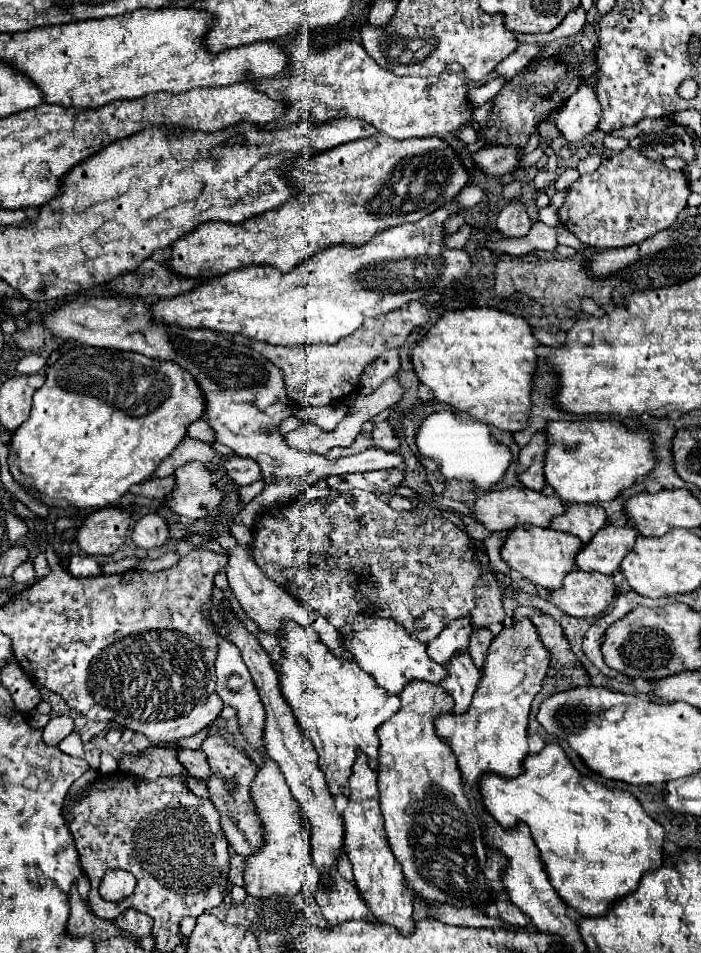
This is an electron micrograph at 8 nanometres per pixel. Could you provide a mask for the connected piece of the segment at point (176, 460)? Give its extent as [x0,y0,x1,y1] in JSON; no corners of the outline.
[154,437,218,477]

